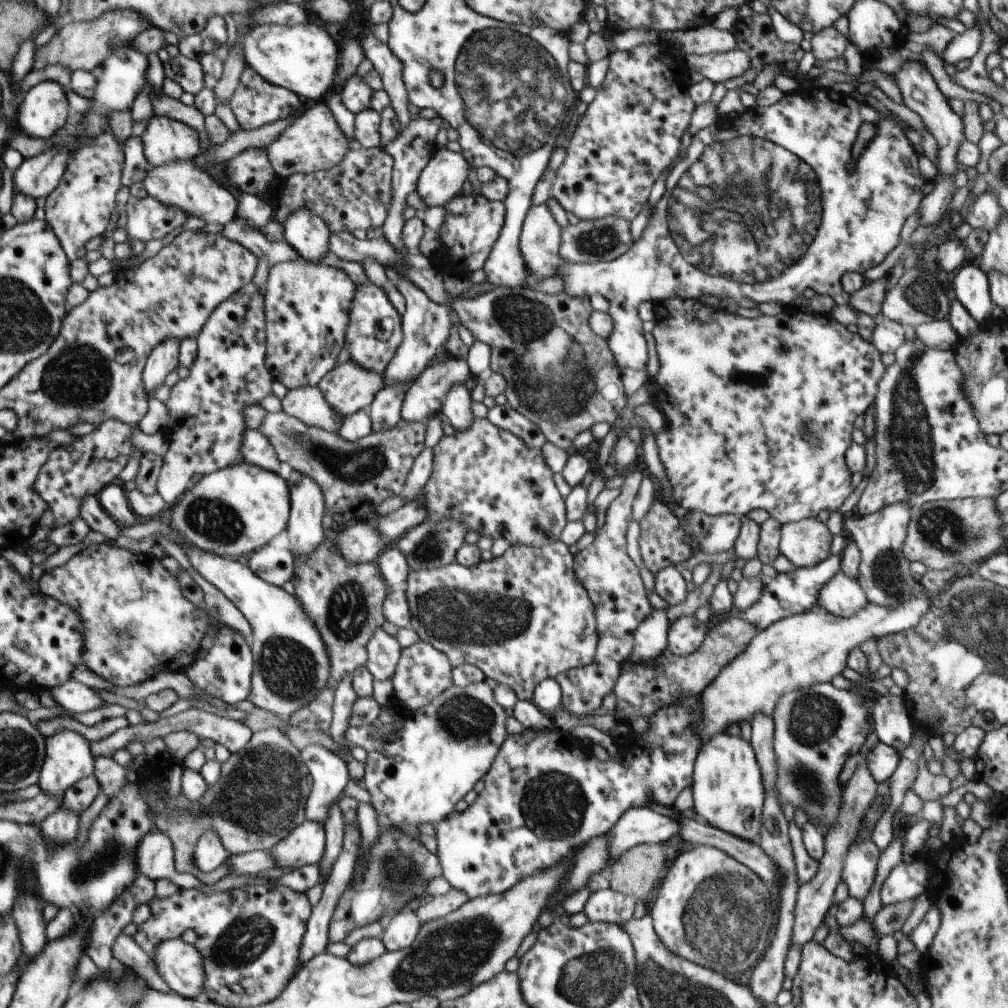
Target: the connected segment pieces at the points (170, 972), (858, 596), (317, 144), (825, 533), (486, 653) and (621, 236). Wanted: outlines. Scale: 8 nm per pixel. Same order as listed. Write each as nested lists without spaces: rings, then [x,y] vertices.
[[[181,937],[164,940],[151,957],[158,974],[174,993],[185,998],[201,998],[204,993],[203,958]]]
[[[838,570],[821,589],[817,604],[824,606],[830,614],[848,618],[862,610],[868,604],[868,598],[857,578],[850,578],[842,570]]]
[[[325,101],[314,104],[301,116],[295,116],[292,124],[263,150],[270,160],[275,174],[284,180],[296,173],[312,173],[329,170],[342,162],[346,152],[352,147],[350,140],[344,136],[340,126],[336,124],[332,112]]]
[[[818,517],[781,526],[779,550],[797,568],[812,567],[831,556],[833,535]]]
[[[561,541],[550,545],[543,545],[540,548],[534,546],[514,545],[508,548],[502,556],[481,561],[477,566],[466,568],[458,563],[451,563],[447,566],[432,568],[431,570],[411,570],[408,574],[408,588],[405,592],[409,612],[411,615],[411,627],[420,637],[421,641],[434,646],[439,652],[442,652],[449,660],[451,666],[461,665],[476,666],[485,676],[485,678],[494,679],[499,684],[510,686],[516,694],[518,700],[533,701],[534,688],[546,678],[556,678],[561,673],[571,669],[581,668],[592,664],[598,635],[596,630],[596,618],[594,616],[594,606],[586,594],[586,588],[574,574],[574,557],[570,554],[566,544]]]
[[[606,216],[598,220],[584,220],[576,226],[566,226],[561,229],[560,257],[564,263],[598,263],[611,262],[626,254],[635,242],[630,234],[631,222],[618,216]]]

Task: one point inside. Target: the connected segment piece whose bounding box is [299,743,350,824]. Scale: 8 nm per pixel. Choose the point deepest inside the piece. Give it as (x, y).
(330, 775)

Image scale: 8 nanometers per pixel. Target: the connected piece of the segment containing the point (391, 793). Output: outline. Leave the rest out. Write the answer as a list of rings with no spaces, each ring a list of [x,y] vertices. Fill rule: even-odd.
[[[483,681],[466,687],[451,685],[446,688],[430,704],[418,708],[410,719],[404,719],[402,728],[396,730],[391,739],[382,737],[376,723],[350,726],[344,738],[354,747],[364,748],[368,753],[364,778],[360,783],[370,794],[370,804],[376,810],[381,831],[398,828],[406,836],[420,839],[420,824],[438,824],[455,812],[456,804],[474,789],[479,780],[484,779],[492,767],[500,746],[506,740],[506,719],[504,708],[494,700],[492,688]]]

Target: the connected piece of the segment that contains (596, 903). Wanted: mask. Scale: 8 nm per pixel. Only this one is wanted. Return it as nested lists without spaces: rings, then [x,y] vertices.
[[[610,889],[593,892],[586,900],[584,914],[589,922],[615,923],[622,925],[633,918],[635,906],[640,898],[631,895],[619,895]]]

